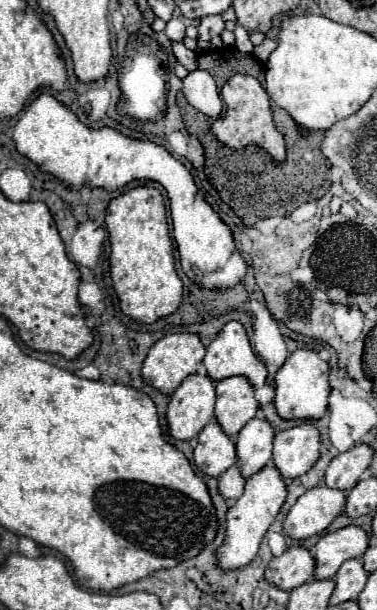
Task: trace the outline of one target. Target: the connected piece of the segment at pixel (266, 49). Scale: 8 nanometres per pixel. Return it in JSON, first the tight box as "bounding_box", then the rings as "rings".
{"bounding_box":[253,39,277,63],"rings":[[[265,39],[261,45],[257,45],[257,47],[253,49],[253,55],[255,55],[261,63],[265,63],[267,57],[269,57],[275,49],[277,49],[277,41],[275,41],[275,39]]]}

